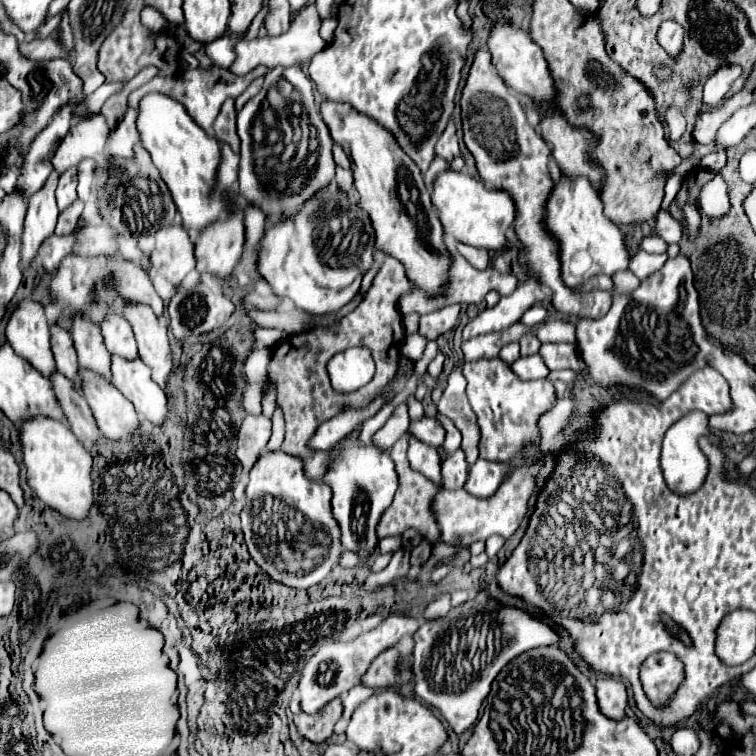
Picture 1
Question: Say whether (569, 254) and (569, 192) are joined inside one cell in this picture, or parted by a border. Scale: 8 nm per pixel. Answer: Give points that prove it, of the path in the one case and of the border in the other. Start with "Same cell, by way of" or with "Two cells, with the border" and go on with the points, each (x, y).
Same cell, by way of (562, 223)

